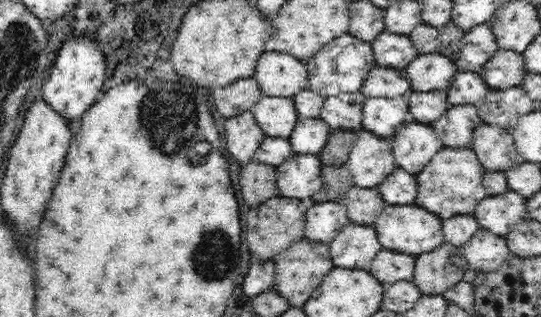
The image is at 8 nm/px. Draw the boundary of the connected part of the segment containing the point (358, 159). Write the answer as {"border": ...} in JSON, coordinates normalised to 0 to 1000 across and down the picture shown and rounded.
{"border":[[[669,410],[645,479],[641,527],[660,590],[706,580],[732,530],[721,438]]]}

